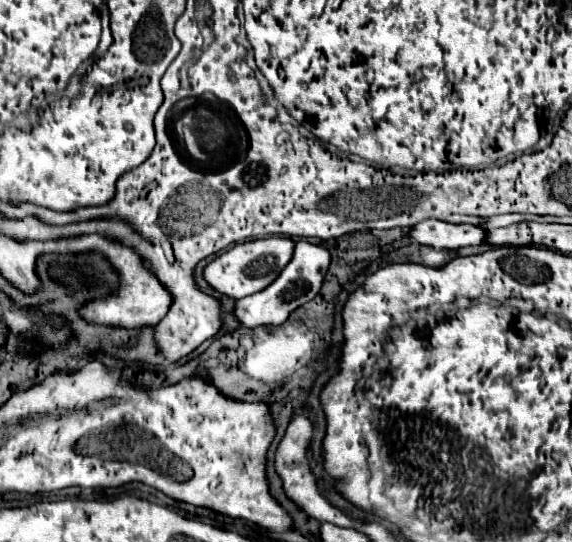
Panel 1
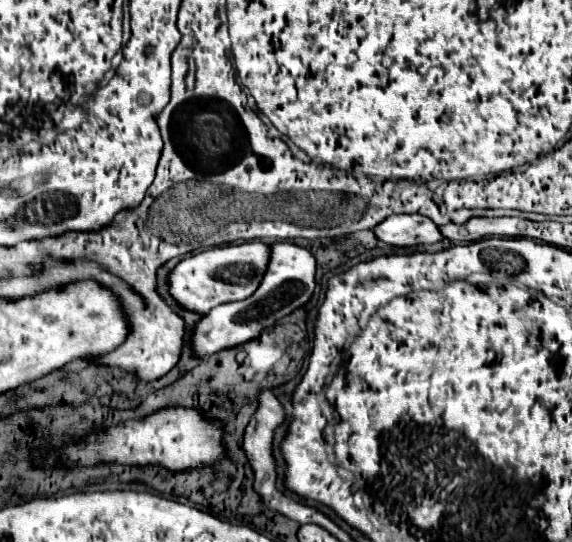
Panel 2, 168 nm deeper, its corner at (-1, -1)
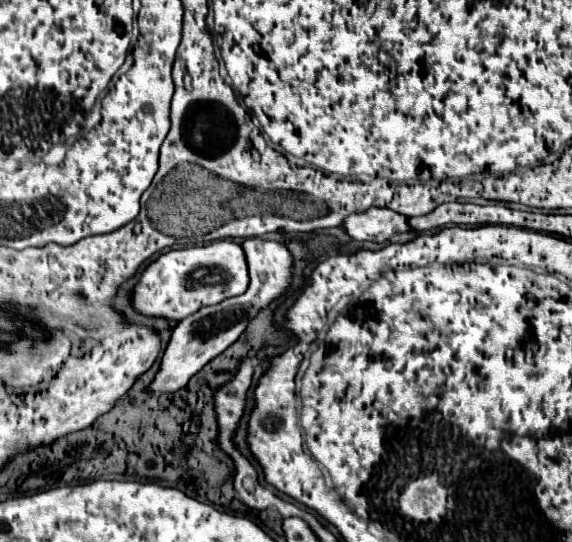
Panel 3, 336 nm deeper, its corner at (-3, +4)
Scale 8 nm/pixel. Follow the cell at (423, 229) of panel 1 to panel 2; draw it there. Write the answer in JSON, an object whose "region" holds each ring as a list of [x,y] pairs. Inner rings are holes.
{"region":[[[422,214],[388,216],[378,226],[374,226],[374,234],[380,242],[390,244],[390,246],[434,244],[442,240],[438,226]]]}

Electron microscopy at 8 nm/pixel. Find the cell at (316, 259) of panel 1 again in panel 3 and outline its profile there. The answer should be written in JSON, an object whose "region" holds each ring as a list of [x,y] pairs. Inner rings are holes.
{"region":[[[246,239],[242,241],[246,261],[250,263],[250,285],[246,293],[226,299],[212,307],[202,307],[194,315],[182,319],[170,337],[170,343],[162,355],[160,371],[152,381],[150,389],[154,393],[170,393],[182,389],[192,375],[196,375],[208,361],[218,357],[224,349],[238,341],[238,337],[246,331],[248,321],[252,321],[262,309],[266,309],[272,301],[288,293],[294,277],[294,257],[288,247],[280,241],[266,239]]]}

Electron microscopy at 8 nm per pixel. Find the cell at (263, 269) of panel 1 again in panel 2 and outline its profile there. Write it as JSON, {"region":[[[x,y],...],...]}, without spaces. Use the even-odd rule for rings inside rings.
{"region":[[[244,242],[204,250],[190,258],[184,258],[170,270],[168,292],[180,308],[196,314],[206,314],[218,304],[248,298],[260,286],[260,280],[268,266],[268,258],[270,250],[264,242]]]}

